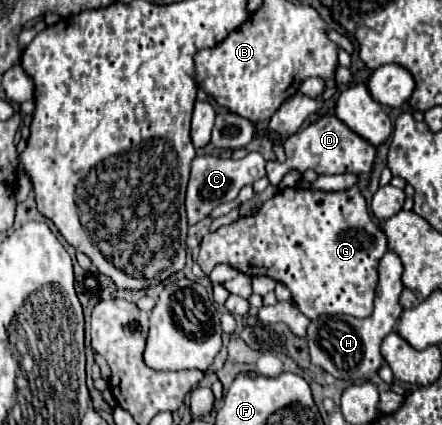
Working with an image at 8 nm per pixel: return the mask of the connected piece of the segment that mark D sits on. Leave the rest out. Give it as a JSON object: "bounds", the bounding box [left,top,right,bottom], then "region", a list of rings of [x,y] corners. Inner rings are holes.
{"bounds":[268,115,376,187],"region":[[[324,115],[322,119],[300,129],[296,135],[286,139],[284,149],[286,149],[286,161],[284,163],[278,163],[276,160],[269,161],[269,167],[273,166],[273,172],[278,172],[268,173],[268,181],[274,187],[278,187],[282,177],[294,169],[298,169],[300,173],[304,173],[306,169],[314,169],[318,175],[370,173],[372,163],[374,163],[374,155],[376,155],[376,147],[370,145],[360,135],[356,135],[354,131],[350,131],[336,115]],[[279,165],[280,167],[278,167]]]}

